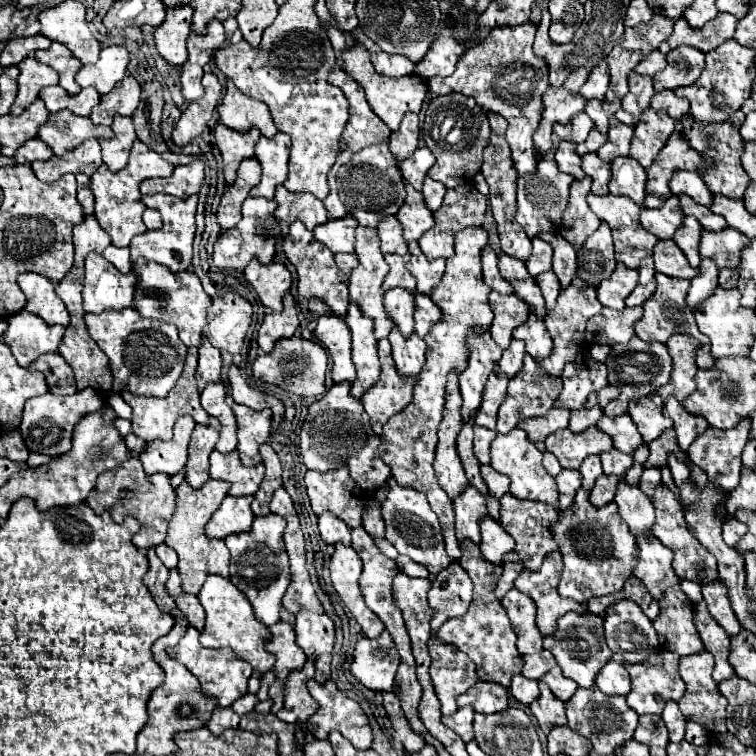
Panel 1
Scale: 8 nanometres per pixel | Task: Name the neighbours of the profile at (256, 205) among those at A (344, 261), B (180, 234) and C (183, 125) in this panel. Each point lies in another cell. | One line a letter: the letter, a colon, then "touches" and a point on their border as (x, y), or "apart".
A: apart
B: apart
C: apart

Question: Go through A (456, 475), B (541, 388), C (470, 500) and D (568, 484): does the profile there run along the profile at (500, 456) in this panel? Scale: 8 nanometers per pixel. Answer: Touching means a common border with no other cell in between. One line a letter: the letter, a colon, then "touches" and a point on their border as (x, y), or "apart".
A: apart
B: touches (507, 432)
C: apart
D: touches (557, 492)

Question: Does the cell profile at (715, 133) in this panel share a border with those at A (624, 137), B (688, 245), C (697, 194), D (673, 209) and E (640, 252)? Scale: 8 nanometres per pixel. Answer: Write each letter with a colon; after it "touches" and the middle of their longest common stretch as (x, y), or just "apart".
A: apart
B: apart
C: touches (705, 185)
D: apart
E: apart

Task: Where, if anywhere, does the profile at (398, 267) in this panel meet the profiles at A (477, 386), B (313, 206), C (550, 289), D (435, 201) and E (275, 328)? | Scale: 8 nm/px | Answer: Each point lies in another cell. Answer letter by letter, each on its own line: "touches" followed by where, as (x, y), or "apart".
A: apart
B: apart
C: apart
D: apart
E: apart

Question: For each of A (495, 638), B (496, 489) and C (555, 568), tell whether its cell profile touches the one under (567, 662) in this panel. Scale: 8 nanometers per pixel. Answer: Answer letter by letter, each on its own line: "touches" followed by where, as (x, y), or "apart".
A: apart
B: apart
C: touches (560, 618)

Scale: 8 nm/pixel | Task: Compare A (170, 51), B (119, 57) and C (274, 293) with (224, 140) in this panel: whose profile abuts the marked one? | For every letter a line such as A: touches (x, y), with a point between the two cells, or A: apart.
A: apart
B: apart
C: apart

